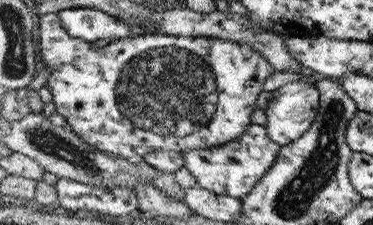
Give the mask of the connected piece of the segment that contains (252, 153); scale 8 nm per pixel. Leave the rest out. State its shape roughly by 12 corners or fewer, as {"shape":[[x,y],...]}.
{"shape":[[266,126],[182,151],[184,167],[217,197],[241,199],[281,148]]}

